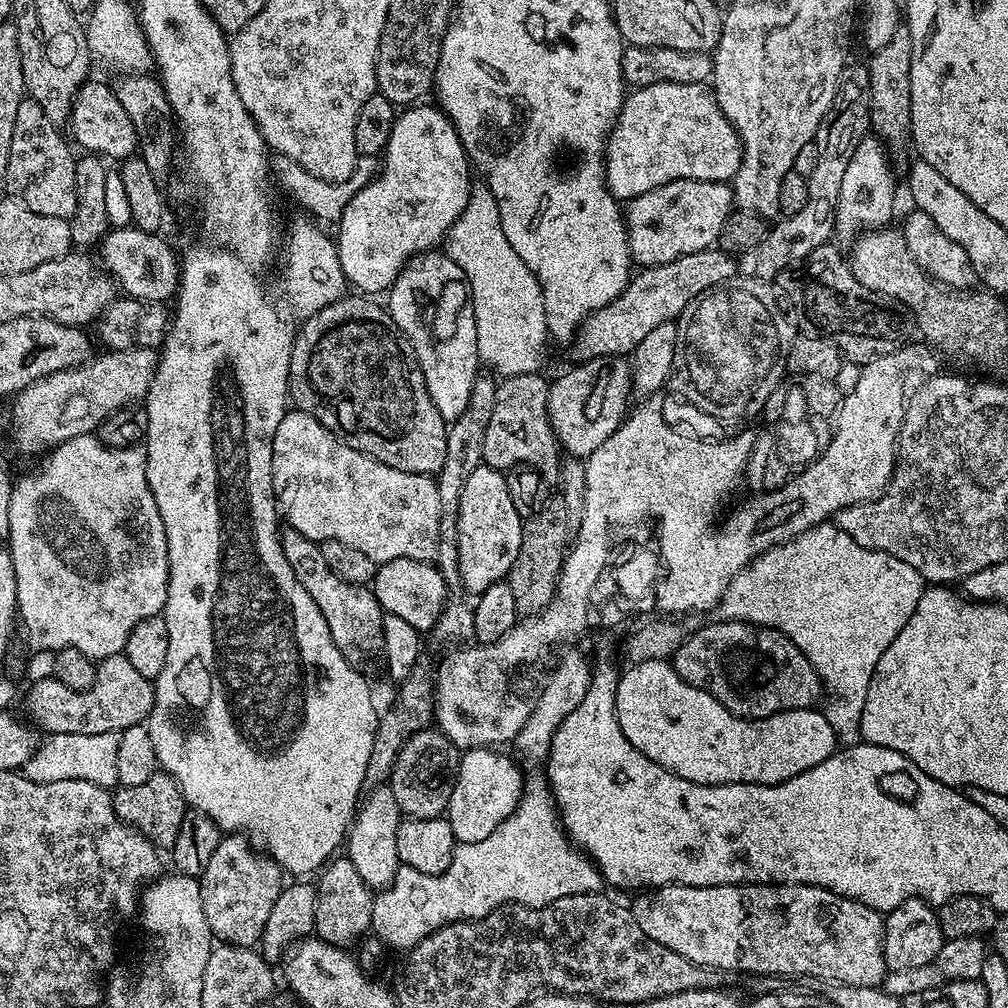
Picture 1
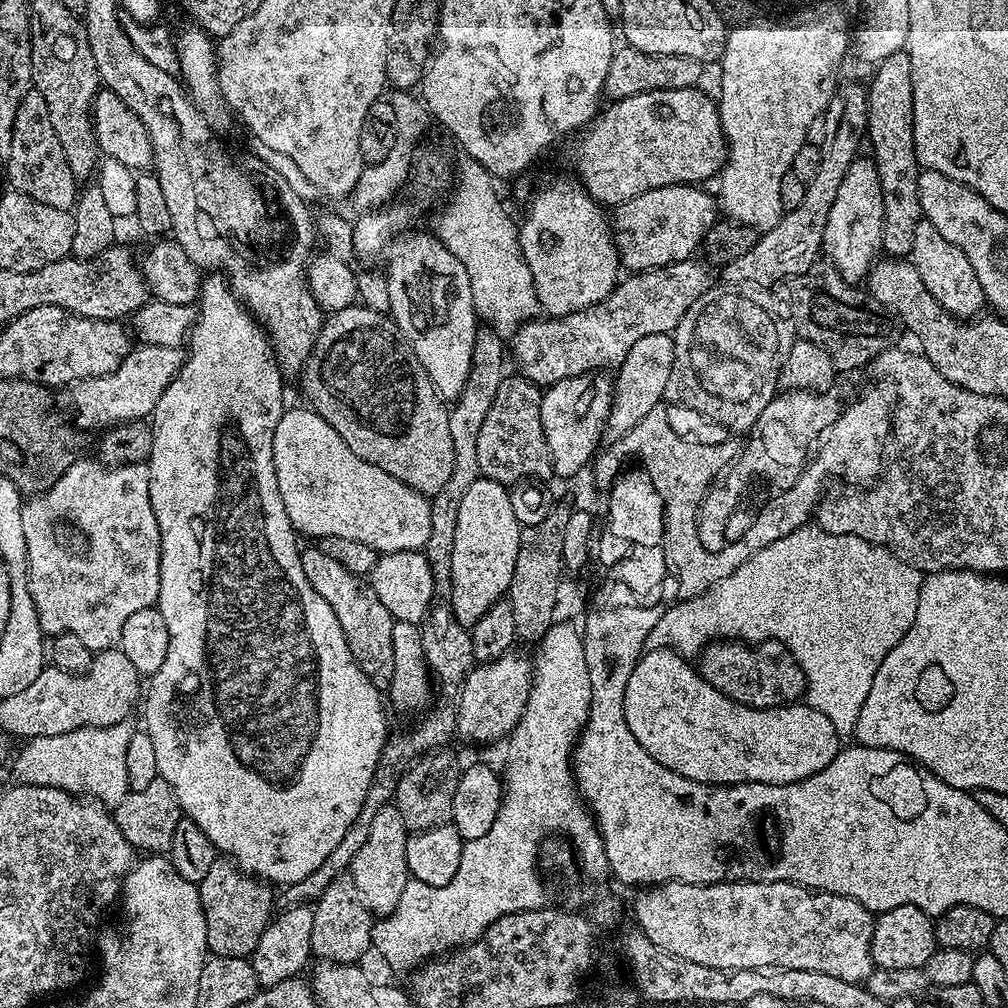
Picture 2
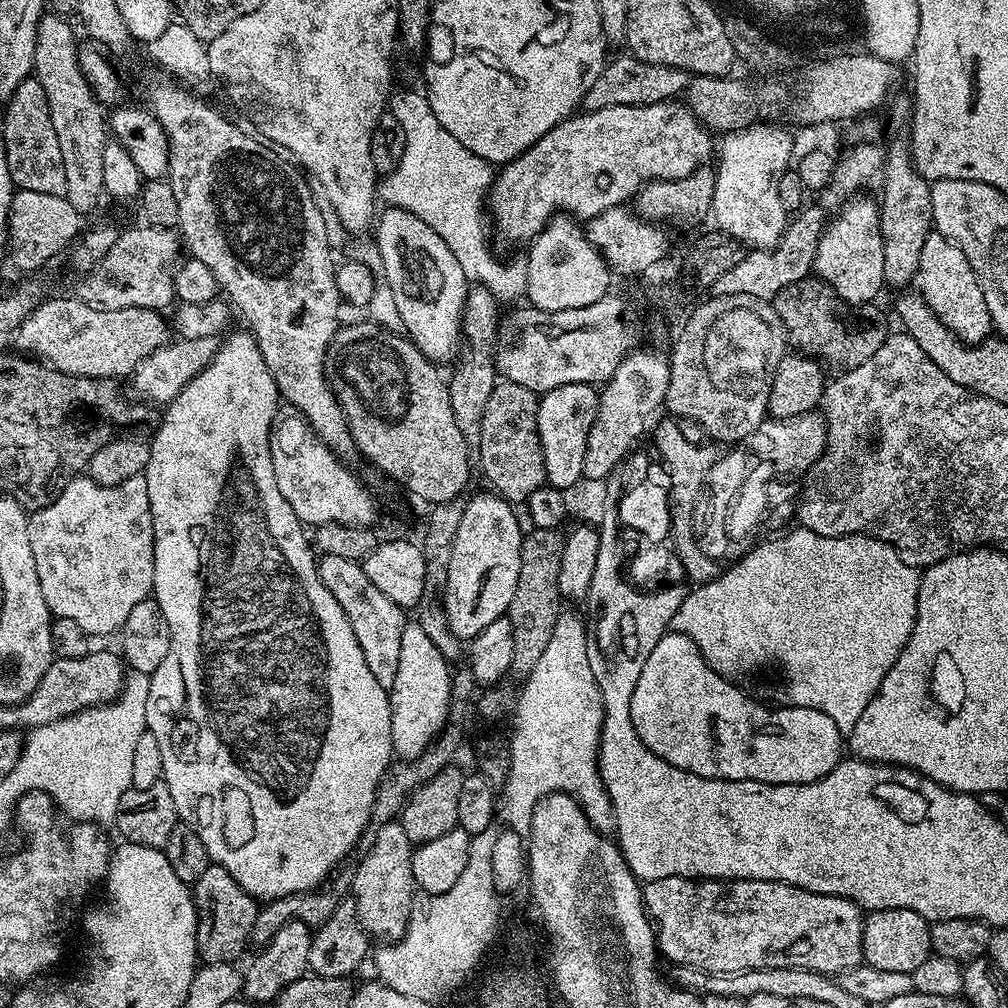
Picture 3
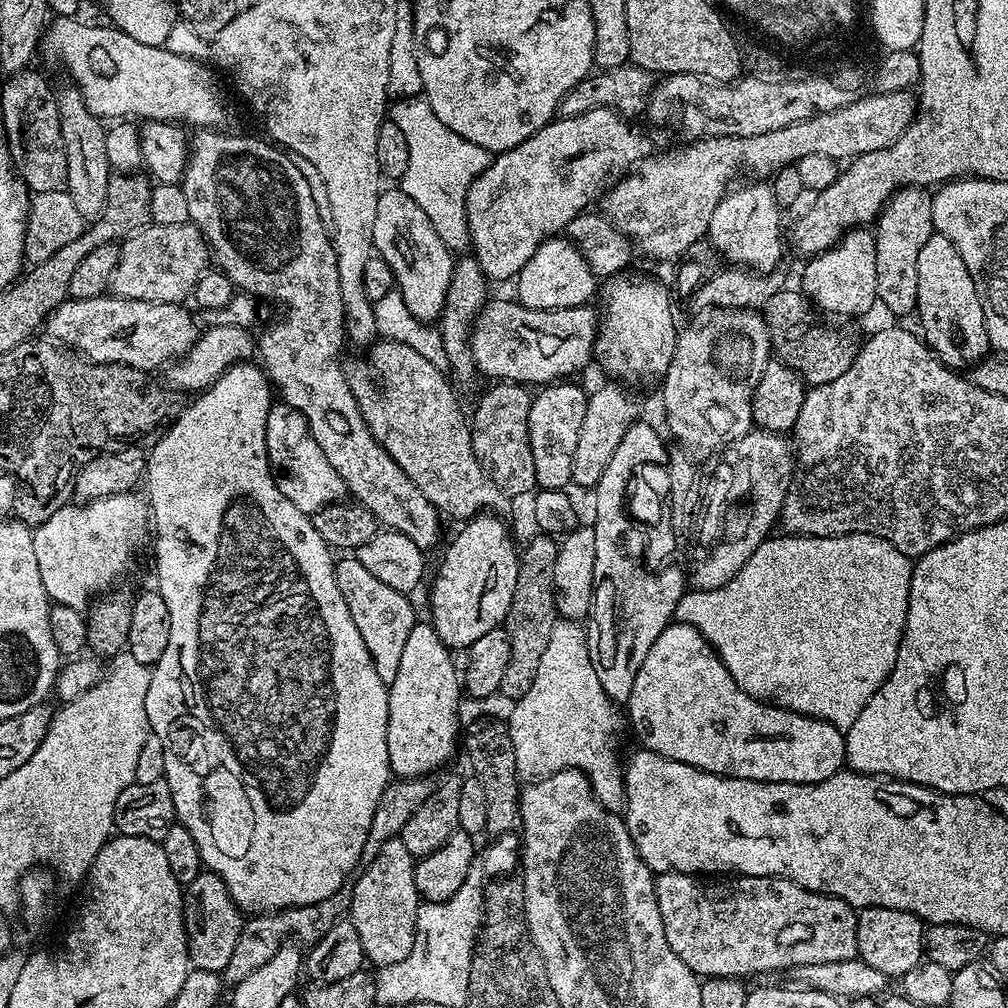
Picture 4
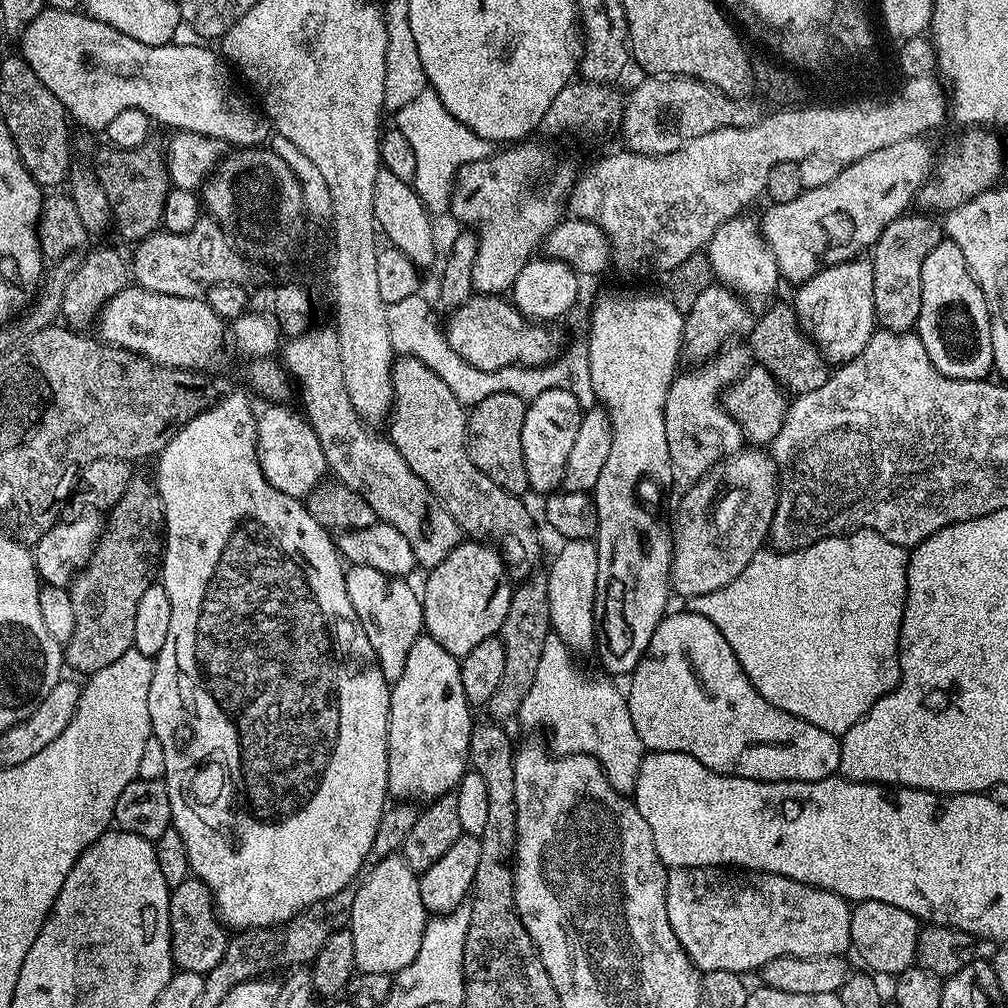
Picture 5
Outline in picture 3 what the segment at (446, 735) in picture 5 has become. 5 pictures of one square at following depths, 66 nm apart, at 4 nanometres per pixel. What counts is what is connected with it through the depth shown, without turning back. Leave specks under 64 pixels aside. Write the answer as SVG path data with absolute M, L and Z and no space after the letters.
M408 622L402 632L398 674L394 674L394 686L388 693L388 731L393 753L401 761L421 756L448 723L454 677L453 670L448 667L450 661L434 646L433 639L422 630L422 626Z

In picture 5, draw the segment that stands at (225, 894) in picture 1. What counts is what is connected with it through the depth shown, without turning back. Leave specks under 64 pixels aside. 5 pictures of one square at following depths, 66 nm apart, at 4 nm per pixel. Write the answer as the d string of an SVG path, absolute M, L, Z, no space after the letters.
M189 878L182 886L170 891L170 934L172 935L172 962L179 971L206 974L222 962L230 932L216 915L212 891L198 879Z

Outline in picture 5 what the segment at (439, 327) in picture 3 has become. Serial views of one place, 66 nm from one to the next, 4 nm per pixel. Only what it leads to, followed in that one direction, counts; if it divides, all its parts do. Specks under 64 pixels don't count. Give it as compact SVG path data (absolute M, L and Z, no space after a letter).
M382 166L376 169L374 178L374 218L383 239L385 236L388 239L387 243L404 254L410 262L416 265L417 269L424 270L424 267L435 258L436 240L432 237L433 217L420 201L420 195L416 193L415 187L407 180L399 180L395 174L390 174L390 170L386 170Z

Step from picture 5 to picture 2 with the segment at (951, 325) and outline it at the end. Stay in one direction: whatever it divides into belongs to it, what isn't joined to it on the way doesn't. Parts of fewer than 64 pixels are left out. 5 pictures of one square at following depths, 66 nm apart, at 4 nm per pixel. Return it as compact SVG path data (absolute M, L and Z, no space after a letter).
M921 219L918 230L914 232L910 262L918 270L926 290L930 290L930 294L934 294L938 303L952 316L958 317L959 320L970 320L985 311L982 282L978 282L978 274L974 274L970 258L966 258L966 254L962 254L962 250L954 246L954 242L946 242L946 238L938 234L938 230L929 220Z

